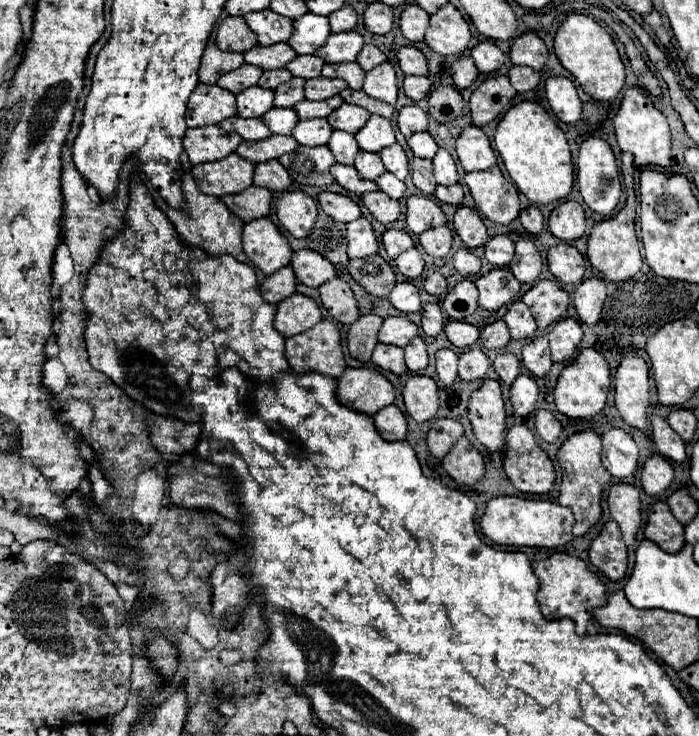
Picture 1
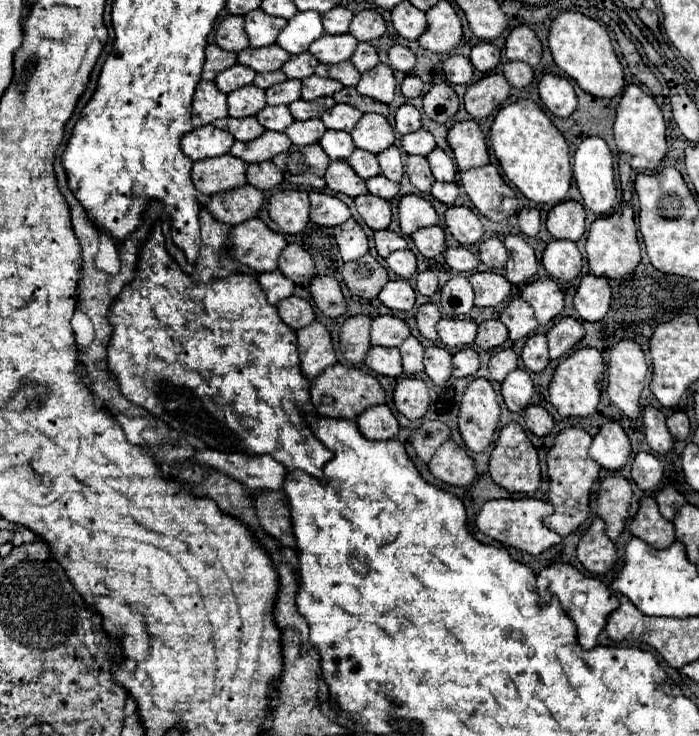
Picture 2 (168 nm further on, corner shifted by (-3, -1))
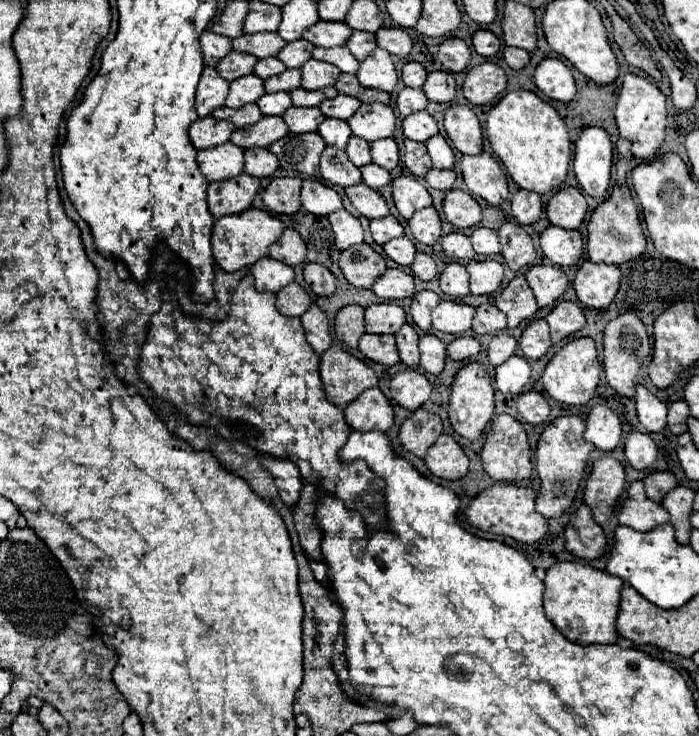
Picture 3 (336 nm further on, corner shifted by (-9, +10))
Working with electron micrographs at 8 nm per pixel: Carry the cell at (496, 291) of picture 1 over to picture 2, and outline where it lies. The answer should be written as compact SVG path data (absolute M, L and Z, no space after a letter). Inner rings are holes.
M498 272L472 274L470 284L474 286L474 292L476 292L476 298L474 298L476 306L498 306L512 292L512 284Z

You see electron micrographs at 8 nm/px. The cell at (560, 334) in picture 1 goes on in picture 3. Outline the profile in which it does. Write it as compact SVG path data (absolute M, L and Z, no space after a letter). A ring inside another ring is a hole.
M560 301L548 315L546 315L546 323L550 327L550 339L552 343L560 343L562 339L574 335L576 331L580 331L586 323L582 307L578 303L572 301Z

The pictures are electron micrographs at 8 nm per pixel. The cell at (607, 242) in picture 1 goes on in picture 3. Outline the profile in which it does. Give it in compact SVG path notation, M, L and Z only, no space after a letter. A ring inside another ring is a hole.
M618 139L616 143L616 151L618 151L618 163L616 163L616 185L612 187L612 193L608 199L604 199L592 213L590 221L588 221L588 257L594 263L614 263L614 265L622 265L634 257L638 257L644 247L646 247L646 239L640 227L640 219L638 219L638 209L636 203L628 191L626 185L626 173L630 171L630 141L628 139Z

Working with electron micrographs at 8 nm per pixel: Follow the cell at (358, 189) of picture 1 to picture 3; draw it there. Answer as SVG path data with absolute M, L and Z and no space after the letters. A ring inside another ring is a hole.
M326 147L322 157L320 157L320 175L328 183L340 185L340 187L350 187L358 185L362 181L358 167L354 167L346 153L336 147Z

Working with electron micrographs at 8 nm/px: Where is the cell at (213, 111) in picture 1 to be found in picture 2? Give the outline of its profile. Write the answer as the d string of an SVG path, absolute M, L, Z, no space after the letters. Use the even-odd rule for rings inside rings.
M200 80L194 92L194 104L192 104L192 126L206 126L212 124L218 118L228 116L228 102L226 94L218 90L214 82Z

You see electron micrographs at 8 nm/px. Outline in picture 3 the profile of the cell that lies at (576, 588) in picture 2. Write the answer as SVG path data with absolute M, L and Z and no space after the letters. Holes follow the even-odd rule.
M560 561L546 571L544 613L554 627L578 645L608 645L618 641L616 617L622 579L580 561Z

